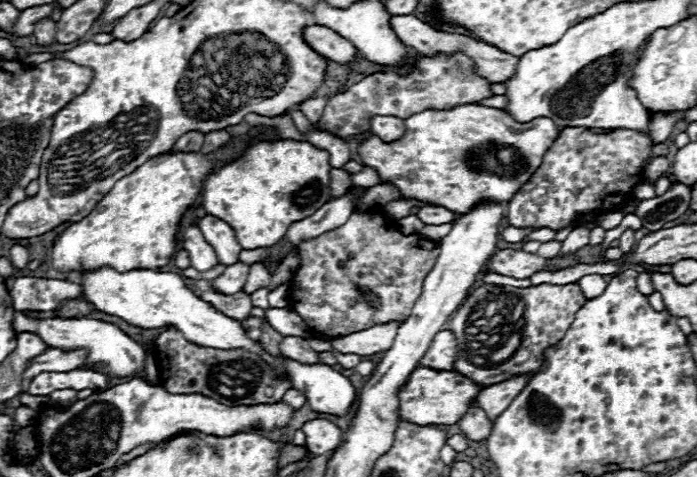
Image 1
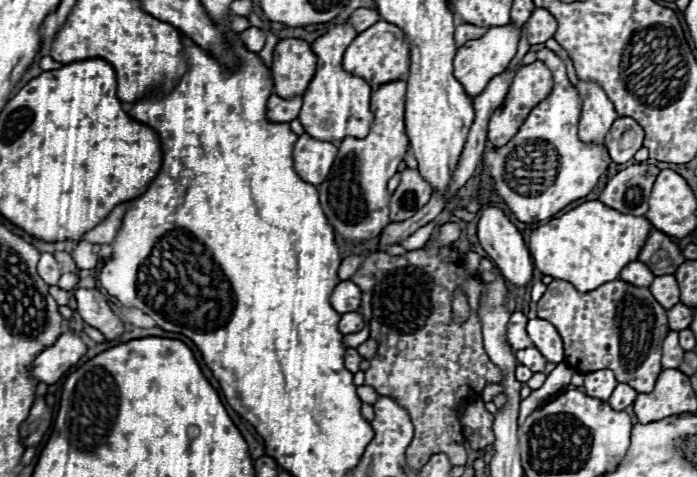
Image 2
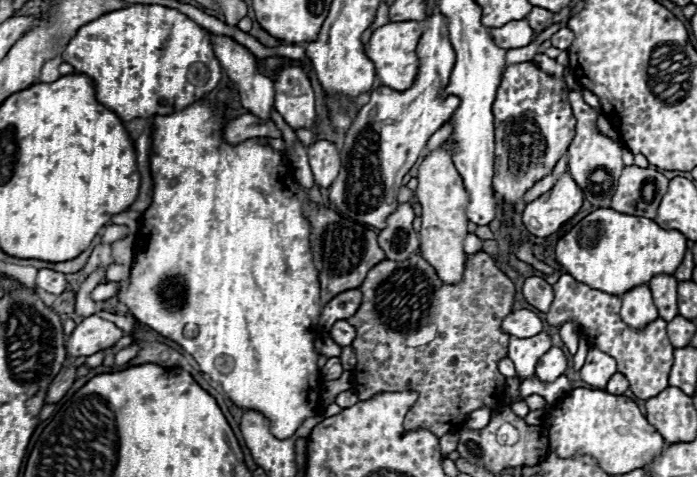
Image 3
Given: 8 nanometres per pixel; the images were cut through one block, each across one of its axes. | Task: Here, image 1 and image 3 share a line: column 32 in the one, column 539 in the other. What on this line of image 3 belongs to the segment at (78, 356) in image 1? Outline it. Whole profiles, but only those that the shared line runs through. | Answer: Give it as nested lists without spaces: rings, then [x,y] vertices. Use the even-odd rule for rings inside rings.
[[[552,346],[550,352],[546,352],[546,356],[542,356],[542,360],[538,360],[538,368],[536,368],[536,374],[540,380],[544,382],[552,382],[556,380],[558,376],[564,374],[566,370],[566,356],[560,348]]]

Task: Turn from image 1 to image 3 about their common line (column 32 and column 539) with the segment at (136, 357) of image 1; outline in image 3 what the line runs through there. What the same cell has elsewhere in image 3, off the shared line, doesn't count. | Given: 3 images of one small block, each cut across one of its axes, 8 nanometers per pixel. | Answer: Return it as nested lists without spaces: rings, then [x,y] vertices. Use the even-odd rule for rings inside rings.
[[[516,310],[504,318],[502,330],[516,338],[532,338],[542,332],[542,320],[530,310]]]

